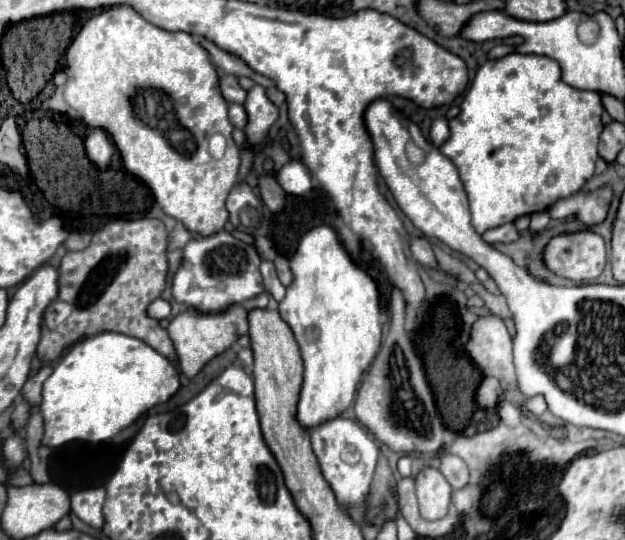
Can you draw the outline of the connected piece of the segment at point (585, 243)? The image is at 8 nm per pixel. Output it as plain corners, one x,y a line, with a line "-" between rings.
593,231
553,237
545,247
545,263
561,277
593,281
605,267
603,239

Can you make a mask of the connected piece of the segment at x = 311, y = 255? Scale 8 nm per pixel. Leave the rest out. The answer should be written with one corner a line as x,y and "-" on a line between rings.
317,225
301,237
289,267
293,283
279,303
279,313
299,343
305,367
297,419
301,425
313,427
351,405
357,385
381,345
379,291
367,271
353,263
329,225

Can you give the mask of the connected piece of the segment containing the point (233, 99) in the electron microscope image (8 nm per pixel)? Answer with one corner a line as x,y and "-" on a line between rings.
223,75
219,85
221,85
221,93
223,93
225,101
229,101
229,103
243,103
245,101
247,91
239,87
239,83
233,75

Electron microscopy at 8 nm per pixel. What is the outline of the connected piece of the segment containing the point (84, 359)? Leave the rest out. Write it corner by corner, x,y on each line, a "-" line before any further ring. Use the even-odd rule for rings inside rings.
115,331
97,333
77,343
47,377
43,385
43,401
41,401
43,429
45,429
41,443
47,447
57,447
77,439
105,441
115,433
119,433
121,429
129,427
139,415
143,415
151,407
171,399
171,395
175,395
177,389
179,389
179,373
167,357
151,349
141,339
115,333

